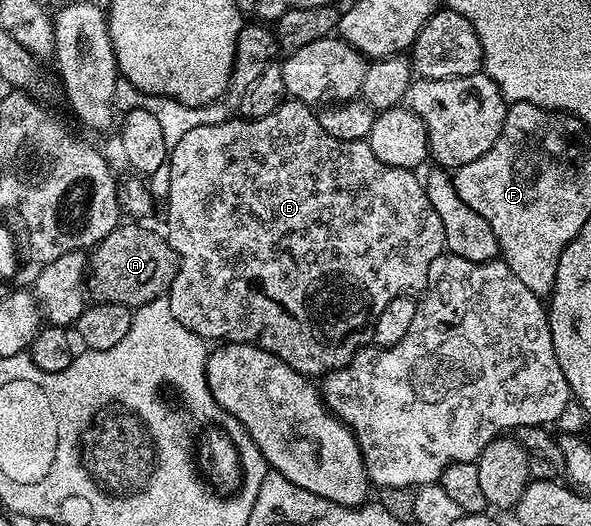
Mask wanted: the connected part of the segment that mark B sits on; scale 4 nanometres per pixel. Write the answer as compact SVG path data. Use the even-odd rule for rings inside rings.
M294 99L284 100L278 109L264 117L219 121L216 125L192 124L191 130L169 149L167 173L167 229L165 236L179 257L179 270L166 294L169 307L179 322L198 337L211 343L245 343L260 345L265 351L277 355L293 371L312 379L322 378L335 369L345 367L358 349L368 344L371 329L377 323L377 315L389 304L389 299L404 295L419 295L426 290L429 267L433 259L444 256L445 227L441 227L441 215L429 203L424 182L415 178L410 169L389 167L373 155L368 141L333 139L325 127L321 127L316 110Z

